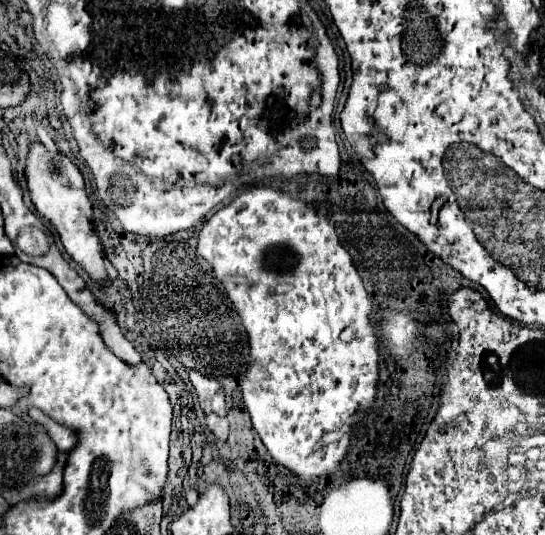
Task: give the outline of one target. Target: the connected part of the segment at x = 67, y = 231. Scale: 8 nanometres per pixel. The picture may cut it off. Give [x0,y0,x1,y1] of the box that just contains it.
[24,142,108,280]

